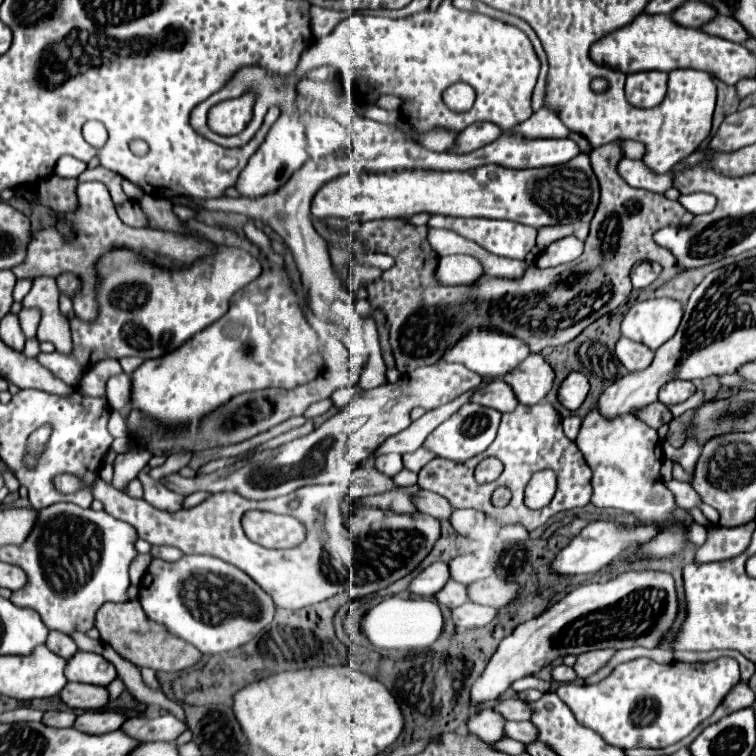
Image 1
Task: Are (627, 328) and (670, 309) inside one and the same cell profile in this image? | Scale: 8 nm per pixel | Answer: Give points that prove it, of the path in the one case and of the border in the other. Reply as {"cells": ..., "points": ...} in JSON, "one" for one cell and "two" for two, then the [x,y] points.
{"cells":"one","points":[[648,314]]}

